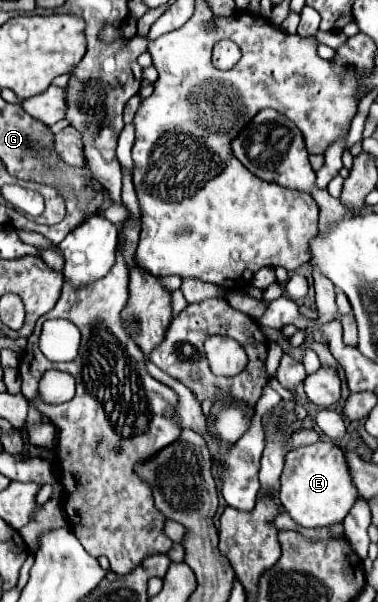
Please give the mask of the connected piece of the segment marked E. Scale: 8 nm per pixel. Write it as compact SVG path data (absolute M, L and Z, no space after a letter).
M320 440L316 444L290 450L284 458L284 472L280 482L280 504L292 516L292 520L304 528L332 526L342 522L354 502L360 498L342 448L330 440Z

